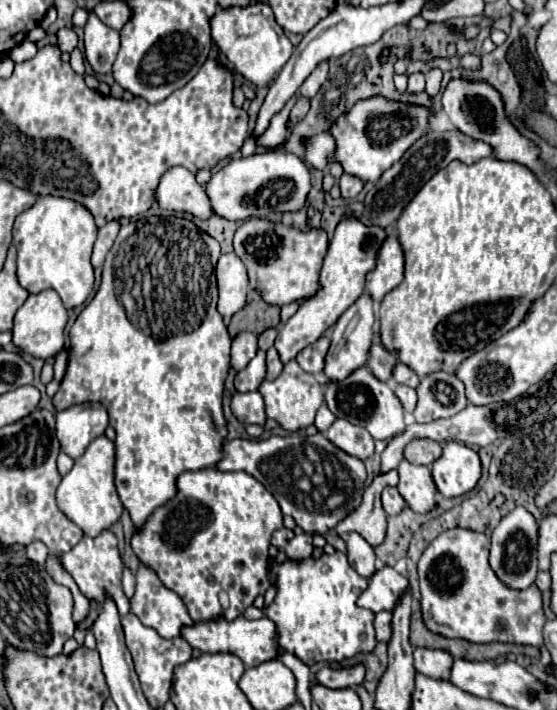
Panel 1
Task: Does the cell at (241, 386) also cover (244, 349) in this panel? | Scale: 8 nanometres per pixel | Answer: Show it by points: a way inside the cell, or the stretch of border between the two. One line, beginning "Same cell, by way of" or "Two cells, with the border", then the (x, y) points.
Two cells, with the border (238, 371), (243, 370), (248, 365), (248, 362), (252, 360), (254, 356), (256, 356), (256, 352), (259, 350)

